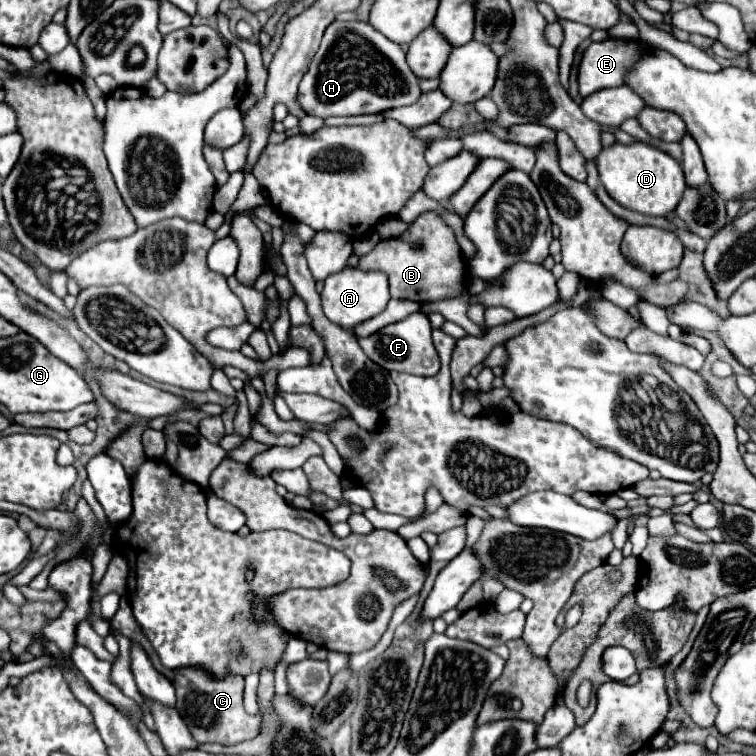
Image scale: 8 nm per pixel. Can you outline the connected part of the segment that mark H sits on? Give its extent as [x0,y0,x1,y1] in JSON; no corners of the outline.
[299,20,421,116]

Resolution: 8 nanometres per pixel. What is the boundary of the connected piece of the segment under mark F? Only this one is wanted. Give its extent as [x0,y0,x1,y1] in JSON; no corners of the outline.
[359,312,439,376]

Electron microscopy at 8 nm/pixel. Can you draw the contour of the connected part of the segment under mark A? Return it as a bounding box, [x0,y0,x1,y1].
[321,268,391,330]

